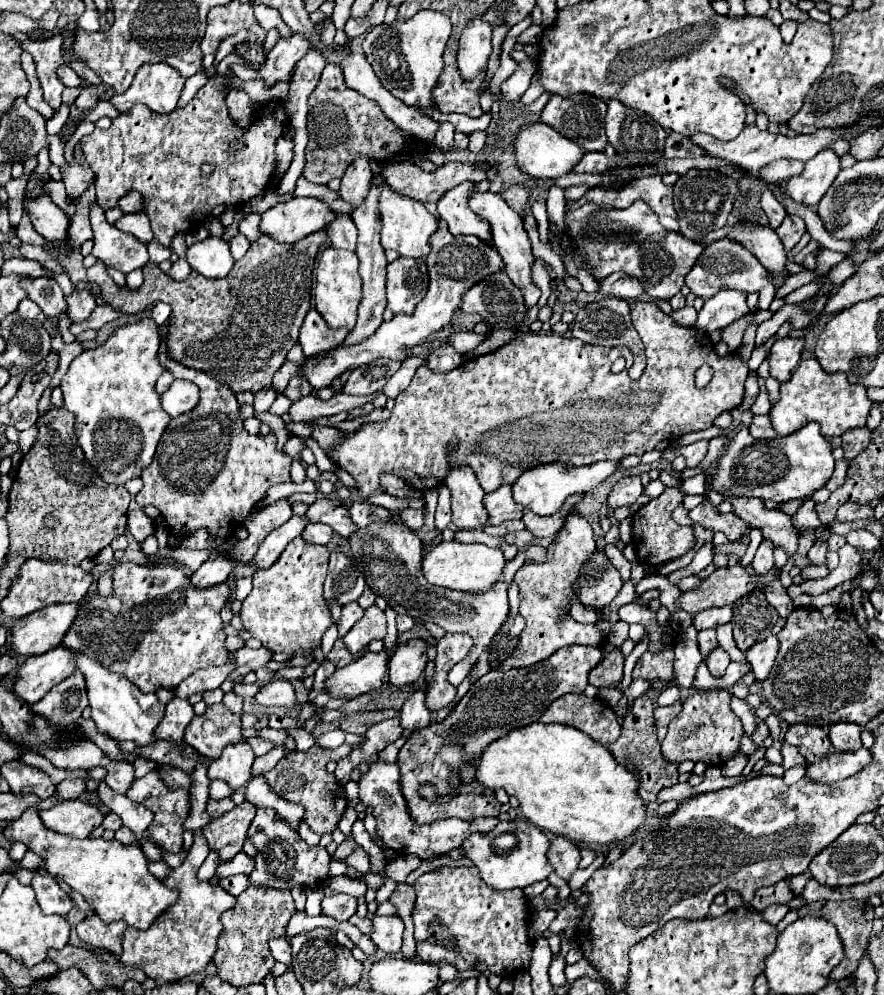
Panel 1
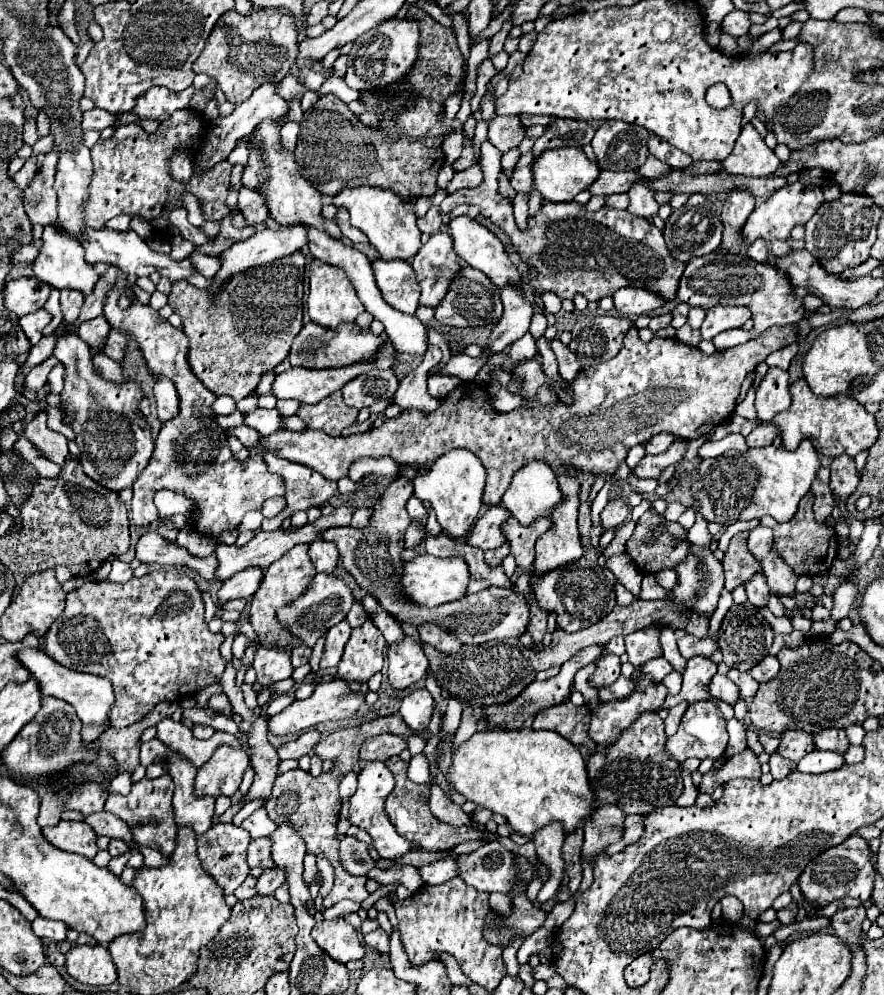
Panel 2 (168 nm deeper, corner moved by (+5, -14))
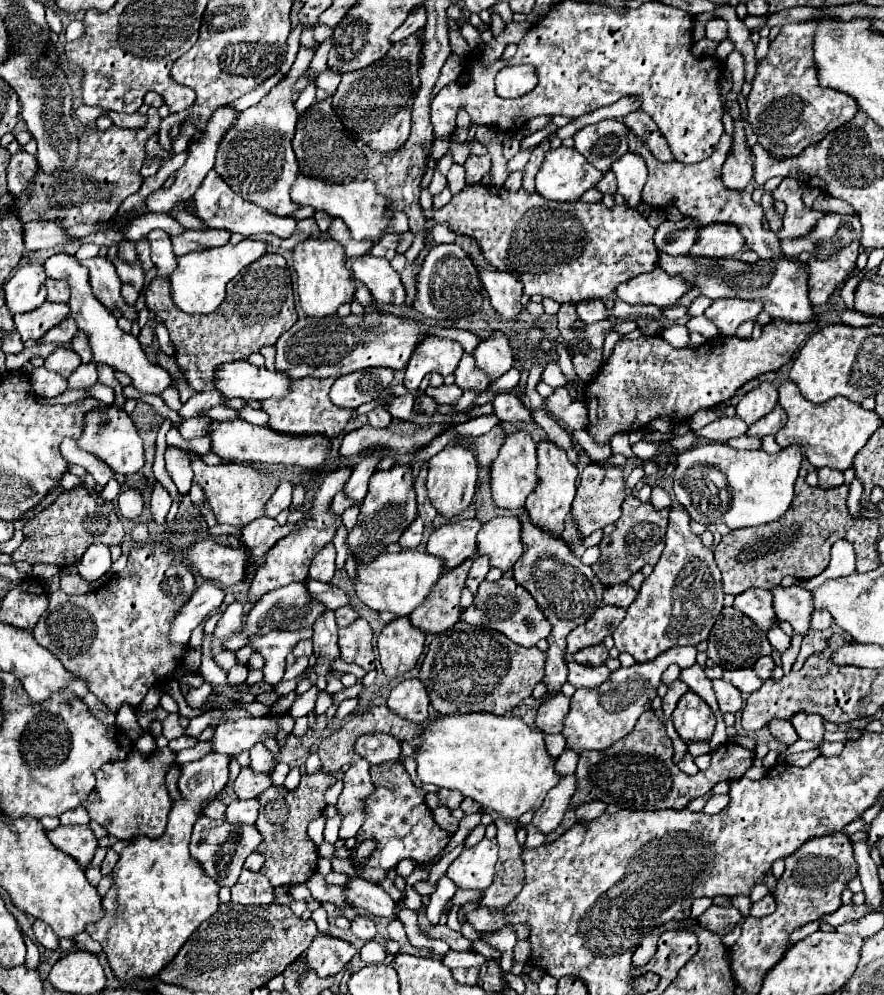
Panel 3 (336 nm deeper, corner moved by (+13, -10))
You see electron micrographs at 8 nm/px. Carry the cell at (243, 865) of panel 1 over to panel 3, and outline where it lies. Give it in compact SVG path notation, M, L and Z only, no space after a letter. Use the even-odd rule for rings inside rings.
M242 870L238 882L232 886L232 902L238 904L272 904L272 884L260 872Z

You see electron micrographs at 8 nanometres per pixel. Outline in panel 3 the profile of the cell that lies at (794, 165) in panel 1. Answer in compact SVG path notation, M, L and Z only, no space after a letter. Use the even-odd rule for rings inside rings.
M604 172L602 180L598 182L598 186L594 186L598 192L602 194L614 194L616 192L616 182L614 182L614 172Z

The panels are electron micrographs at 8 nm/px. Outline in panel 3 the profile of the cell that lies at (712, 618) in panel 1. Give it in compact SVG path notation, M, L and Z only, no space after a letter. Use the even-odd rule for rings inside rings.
M674 646L662 652L654 662L634 664L630 668L618 668L612 672L610 680L598 688L580 688L570 698L570 712L564 722L562 734L566 736L566 746L578 752L582 750L606 750L620 738L624 738L636 724L642 712L646 712L660 686L660 676L670 664L688 668L696 662L696 646Z

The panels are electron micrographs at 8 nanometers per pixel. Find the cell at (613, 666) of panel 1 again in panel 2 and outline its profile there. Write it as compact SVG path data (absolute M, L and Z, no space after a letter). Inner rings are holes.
M604 654L596 662L596 672L590 676L590 686L602 688L610 686L620 676L620 658L614 654Z

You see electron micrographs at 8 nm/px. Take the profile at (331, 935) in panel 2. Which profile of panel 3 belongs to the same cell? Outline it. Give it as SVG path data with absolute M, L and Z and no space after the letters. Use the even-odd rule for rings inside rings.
M318 932L318 938L314 938L310 948L306 950L306 960L310 968L316 970L320 978L324 978L344 970L344 966L352 960L354 954L356 954L354 944L342 938Z

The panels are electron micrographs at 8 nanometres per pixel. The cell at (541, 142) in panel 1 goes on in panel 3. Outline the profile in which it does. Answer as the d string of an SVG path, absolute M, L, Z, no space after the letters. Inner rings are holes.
M550 148L536 174L536 192L548 200L574 202L602 178L576 148Z

